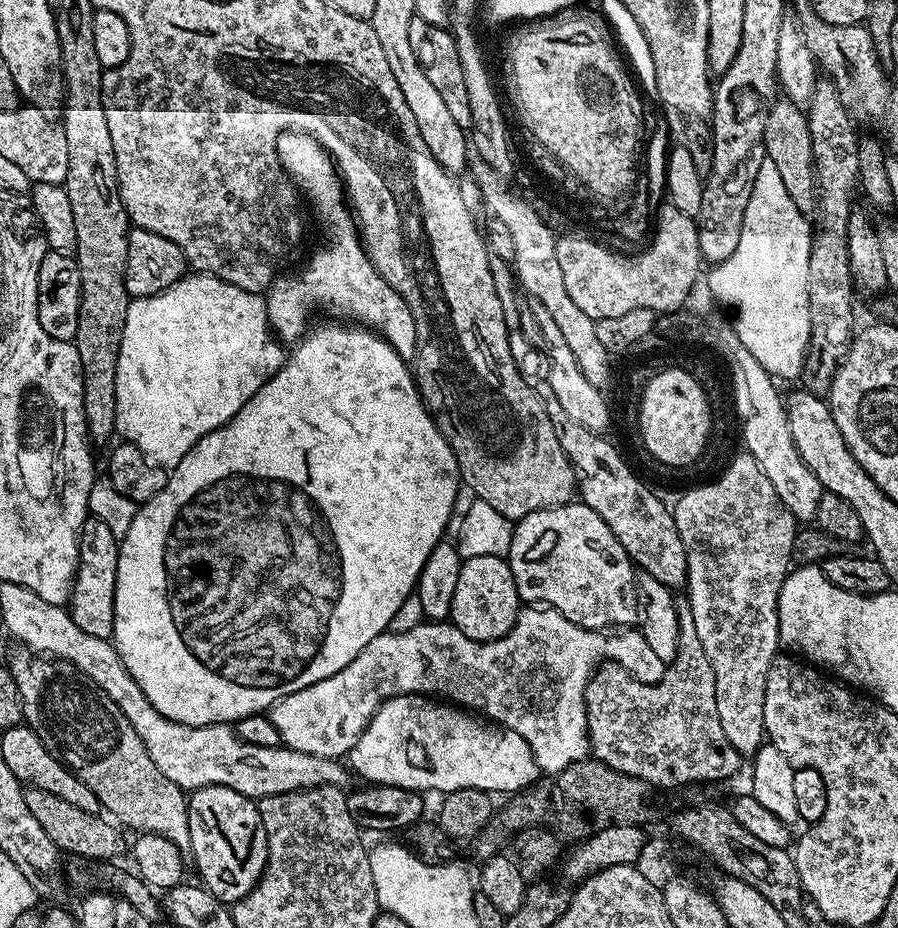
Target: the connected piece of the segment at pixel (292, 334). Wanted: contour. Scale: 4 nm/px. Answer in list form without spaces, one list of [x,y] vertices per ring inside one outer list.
[[[284,132],[278,138],[276,153],[284,171],[298,185],[299,191],[324,215],[328,223],[328,249],[316,252],[308,265],[293,276],[281,274],[266,293],[268,327],[285,345],[304,339],[309,331],[308,319],[315,308],[329,312],[329,317],[355,322],[376,335],[405,360],[416,354],[416,323],[410,305],[394,290],[370,262],[360,241],[356,221],[346,203],[346,193],[335,160],[316,139],[305,132]]]

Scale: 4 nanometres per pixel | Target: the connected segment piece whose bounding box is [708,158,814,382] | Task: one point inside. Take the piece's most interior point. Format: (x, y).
(765, 282)

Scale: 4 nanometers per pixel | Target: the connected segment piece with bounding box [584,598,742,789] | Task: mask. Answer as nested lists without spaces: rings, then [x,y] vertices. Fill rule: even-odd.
[[[684,598],[679,601],[680,637],[676,656],[667,665],[662,678],[656,684],[638,682],[619,664],[611,662],[593,672],[584,691],[586,718],[588,719],[588,742],[593,757],[622,774],[645,780],[651,786],[676,788],[679,784],[700,784],[703,780],[724,780],[739,770],[742,757],[722,734],[722,722],[718,722],[716,683],[710,658],[698,638],[698,626],[694,626],[694,610]]]

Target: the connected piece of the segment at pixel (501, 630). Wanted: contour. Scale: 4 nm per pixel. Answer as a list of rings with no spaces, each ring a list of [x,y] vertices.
[[[470,557],[464,560],[462,574],[458,574],[458,586],[454,590],[454,602],[450,623],[466,638],[475,640],[497,640],[512,629],[522,601],[514,574],[505,557]]]

